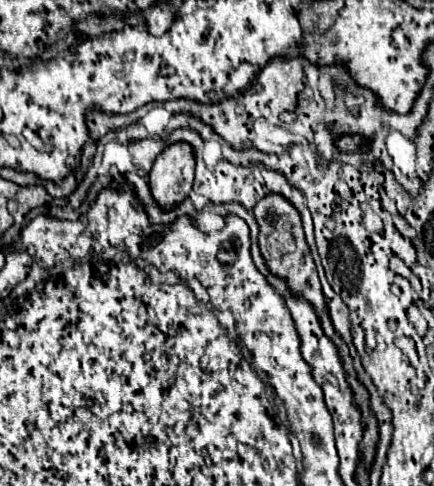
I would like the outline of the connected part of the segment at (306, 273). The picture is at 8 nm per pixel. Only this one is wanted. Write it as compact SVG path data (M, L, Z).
M287 223L291 231L295 231L295 255L285 255L283 259L265 259L269 269L275 275L281 275L287 279L287 285L293 293L301 293L307 301L313 303L317 309L317 315L321 319L323 329L327 327L327 321L331 321L325 295L321 291L321 283L317 277L317 269L309 251L309 245L303 235L303 225L301 223Z

